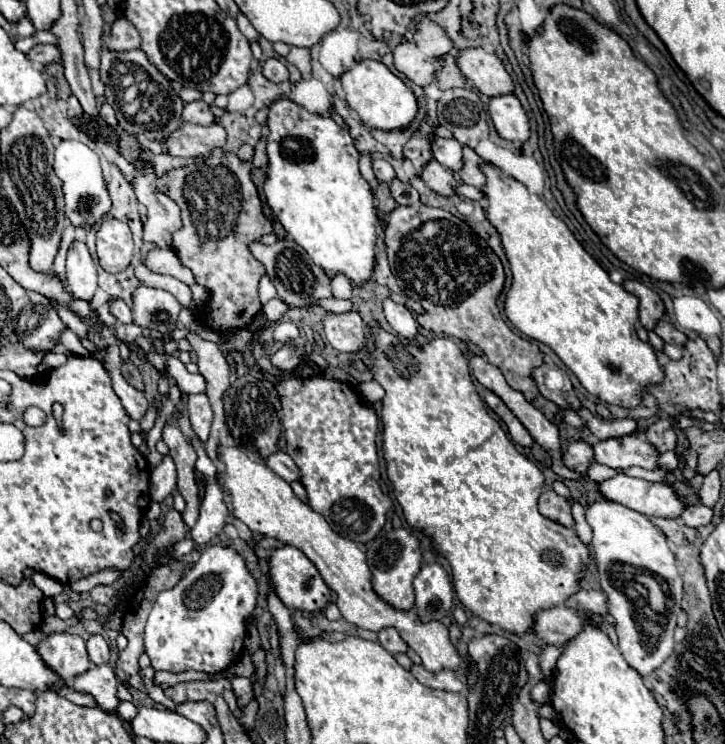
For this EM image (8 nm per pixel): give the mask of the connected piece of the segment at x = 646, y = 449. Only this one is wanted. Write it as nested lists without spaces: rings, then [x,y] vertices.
[[[641,434],[595,442],[593,450],[595,450],[595,462],[615,470],[625,470],[631,466],[653,470],[659,466],[657,462],[659,452]]]

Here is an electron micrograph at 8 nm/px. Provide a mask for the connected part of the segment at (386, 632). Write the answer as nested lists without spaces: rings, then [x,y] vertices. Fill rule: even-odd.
[[[383,628],[379,632],[379,644],[389,650],[391,654],[397,654],[397,652],[407,652],[407,644],[405,640],[399,636],[399,632],[395,628]]]

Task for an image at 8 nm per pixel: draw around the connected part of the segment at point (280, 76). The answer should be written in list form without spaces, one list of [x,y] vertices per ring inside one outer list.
[[[275,58],[263,62],[263,76],[269,78],[271,82],[285,82],[289,80],[289,70]]]

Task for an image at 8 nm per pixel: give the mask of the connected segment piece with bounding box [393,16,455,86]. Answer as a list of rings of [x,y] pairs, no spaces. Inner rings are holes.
[[[429,16],[417,22],[415,32],[393,48],[395,66],[419,86],[429,86],[443,68],[443,58],[455,48],[447,30]]]

